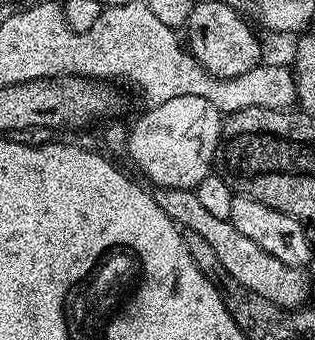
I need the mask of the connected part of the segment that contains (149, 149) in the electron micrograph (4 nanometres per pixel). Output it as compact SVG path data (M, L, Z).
M184 96L183 98L171 98L171 102L163 102L162 104L154 104L144 109L146 112L134 122L133 128L128 129L127 132L127 156L133 159L133 164L150 180L150 185L157 188L187 188L190 190L196 190L199 186L199 182L203 182L203 178L207 178L214 171L215 157L217 155L217 143L221 140L221 121L223 114L215 106L211 106L211 102L207 102L207 98L191 98L190 96Z

